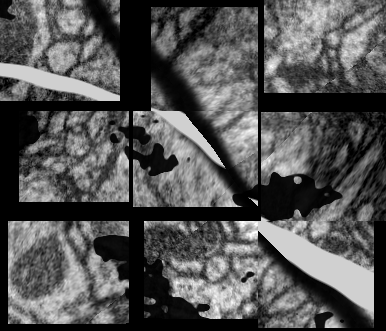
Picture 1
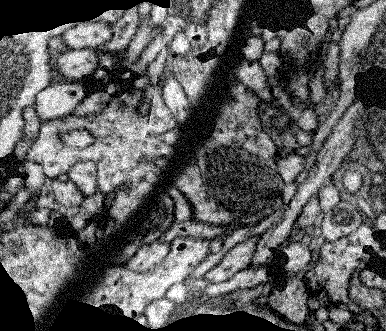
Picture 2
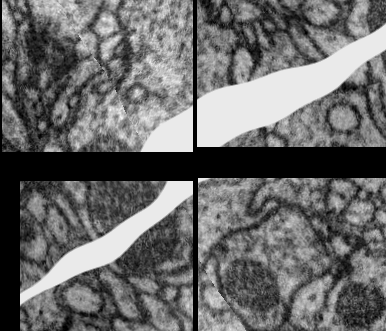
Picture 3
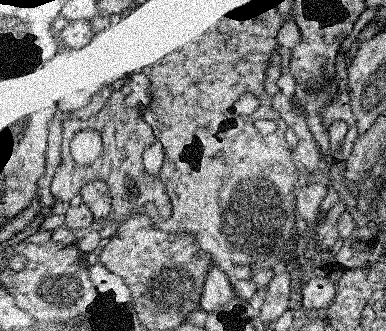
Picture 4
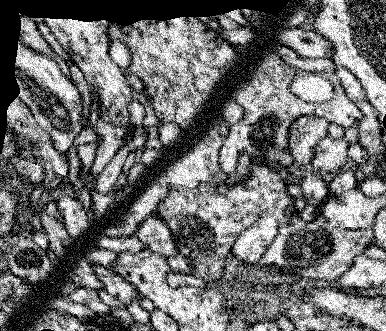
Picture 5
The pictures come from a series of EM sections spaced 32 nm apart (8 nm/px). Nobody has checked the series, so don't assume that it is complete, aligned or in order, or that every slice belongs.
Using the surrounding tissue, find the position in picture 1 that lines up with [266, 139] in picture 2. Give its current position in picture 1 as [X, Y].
[306, 158]

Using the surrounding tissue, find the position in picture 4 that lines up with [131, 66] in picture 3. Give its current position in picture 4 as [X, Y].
[257, 75]

